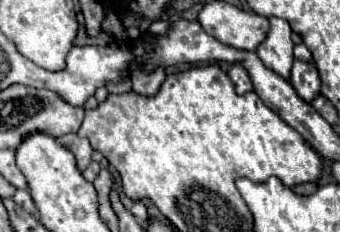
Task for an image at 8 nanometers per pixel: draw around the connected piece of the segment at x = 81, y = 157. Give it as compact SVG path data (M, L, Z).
M68 133L68 135L58 137L58 141L62 145L66 145L74 153L80 171L84 171L90 165L90 161L92 161L92 147L90 147L88 139L84 139L84 137L76 135L76 133Z

